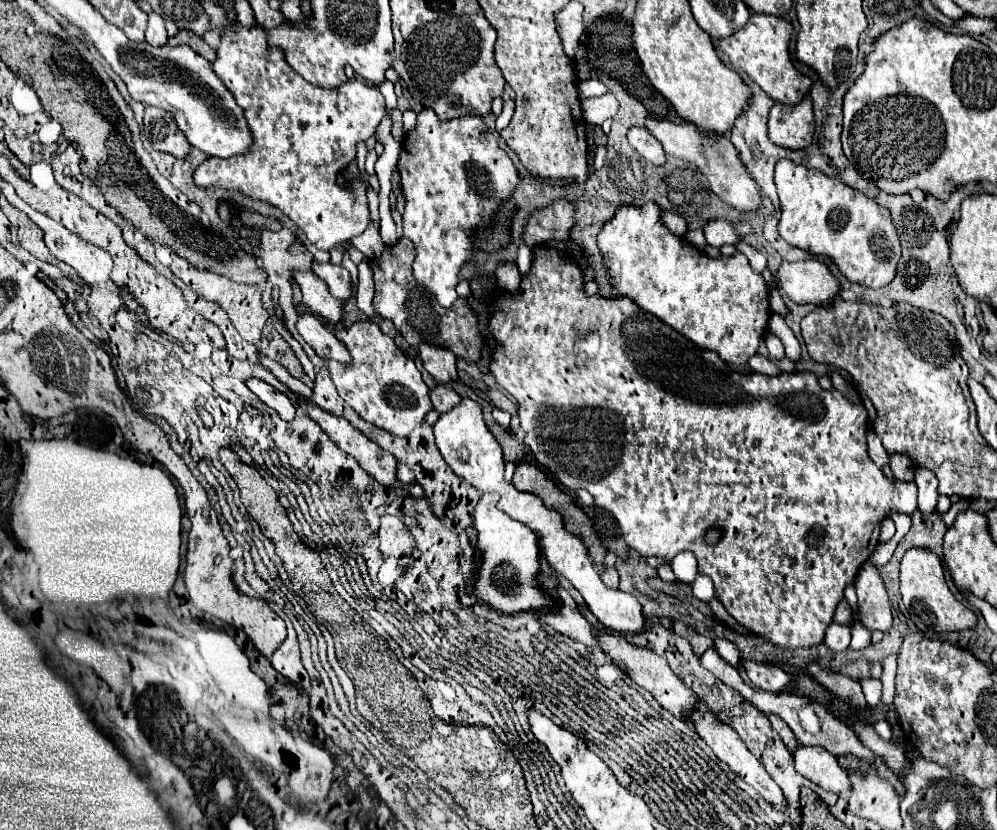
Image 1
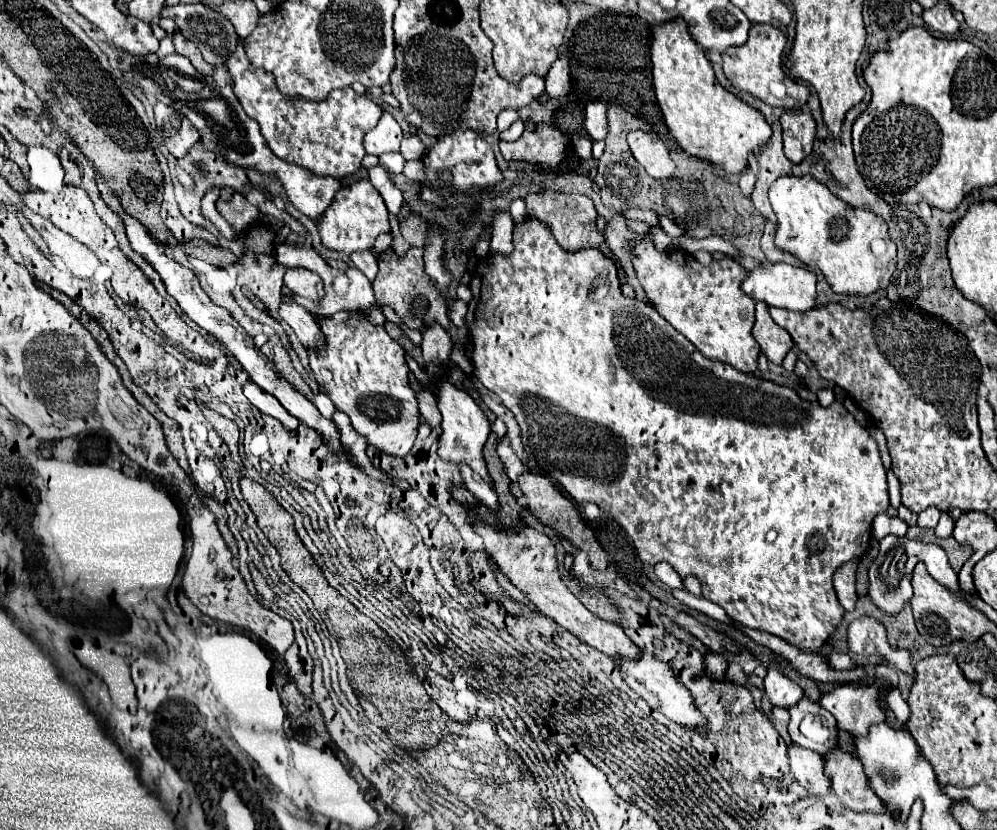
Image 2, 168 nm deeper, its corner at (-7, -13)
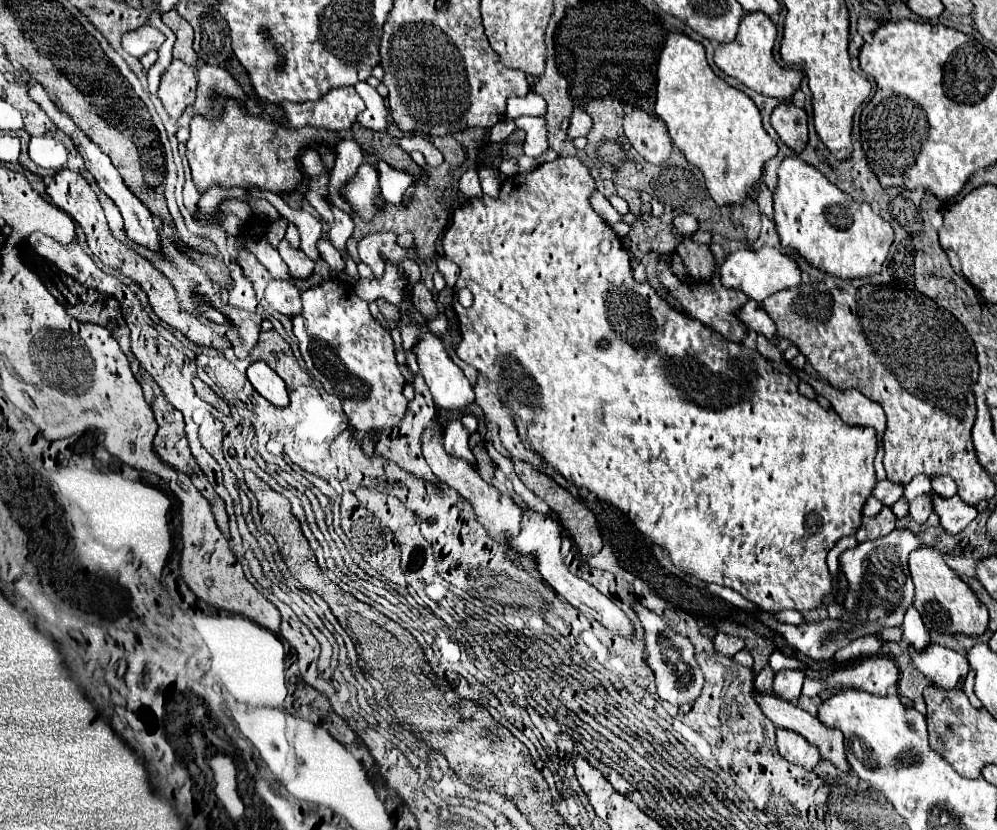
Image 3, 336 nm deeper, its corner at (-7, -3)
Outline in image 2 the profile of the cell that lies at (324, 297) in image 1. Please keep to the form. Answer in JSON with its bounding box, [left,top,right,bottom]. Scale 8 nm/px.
[285,267,323,299]

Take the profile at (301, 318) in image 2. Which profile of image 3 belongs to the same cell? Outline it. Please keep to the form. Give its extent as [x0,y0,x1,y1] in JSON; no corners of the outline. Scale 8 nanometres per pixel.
[265,279,299,317]

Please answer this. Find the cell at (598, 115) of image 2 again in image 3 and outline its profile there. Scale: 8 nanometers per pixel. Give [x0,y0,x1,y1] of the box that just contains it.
[569,107,593,137]

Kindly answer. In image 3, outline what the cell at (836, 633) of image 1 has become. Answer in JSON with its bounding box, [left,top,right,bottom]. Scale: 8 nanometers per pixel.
[907,645,969,689]

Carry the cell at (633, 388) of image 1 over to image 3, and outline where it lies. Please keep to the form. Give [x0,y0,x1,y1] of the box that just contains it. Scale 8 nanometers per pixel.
[443,157,877,611]

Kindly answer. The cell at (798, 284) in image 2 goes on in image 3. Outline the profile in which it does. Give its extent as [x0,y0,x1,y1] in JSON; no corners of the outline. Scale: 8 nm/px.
[719,249,801,303]

